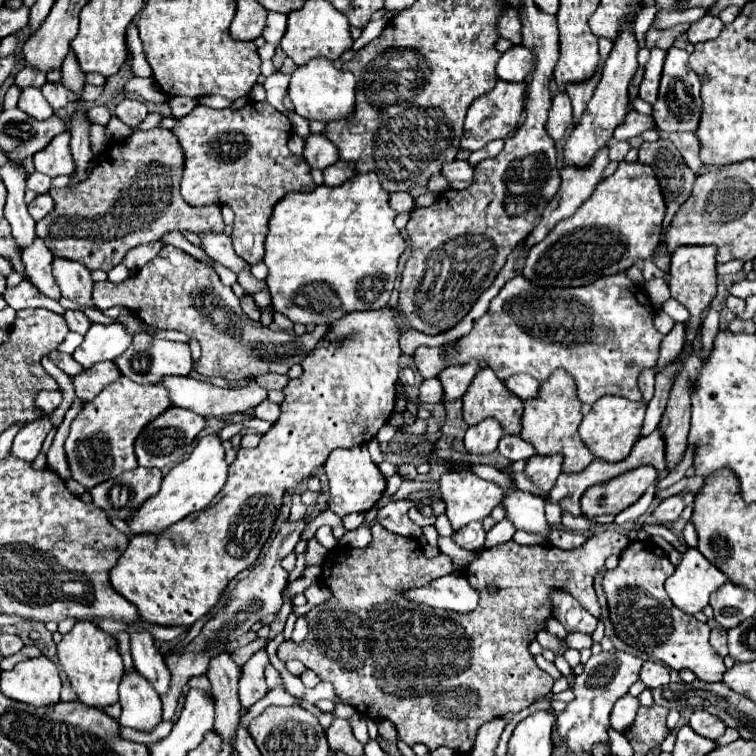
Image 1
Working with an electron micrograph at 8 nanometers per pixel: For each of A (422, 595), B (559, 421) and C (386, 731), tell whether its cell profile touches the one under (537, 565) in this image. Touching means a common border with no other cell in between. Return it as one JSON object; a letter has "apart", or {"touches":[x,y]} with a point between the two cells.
{"A":{"touches":[441,608]},"B":"apart","C":{"touches":[392,722]}}

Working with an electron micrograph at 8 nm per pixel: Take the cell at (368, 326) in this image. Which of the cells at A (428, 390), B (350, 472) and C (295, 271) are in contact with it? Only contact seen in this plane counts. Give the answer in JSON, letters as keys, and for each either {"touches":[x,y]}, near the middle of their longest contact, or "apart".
{"A":"apart","B":{"touches":[343,448]},"C":{"touches":[357,310]}}

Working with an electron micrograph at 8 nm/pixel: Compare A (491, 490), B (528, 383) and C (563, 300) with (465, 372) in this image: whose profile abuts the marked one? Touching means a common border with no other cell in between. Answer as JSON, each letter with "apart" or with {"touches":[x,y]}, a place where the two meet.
{"A":"apart","B":"apart","C":{"touches":[462,364]}}

